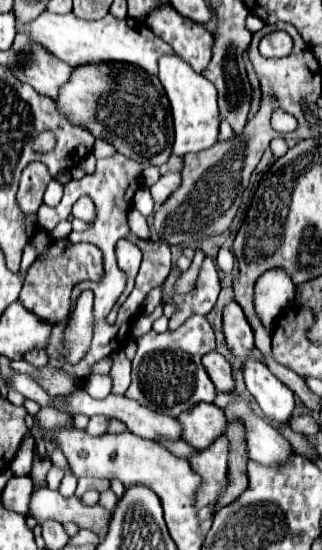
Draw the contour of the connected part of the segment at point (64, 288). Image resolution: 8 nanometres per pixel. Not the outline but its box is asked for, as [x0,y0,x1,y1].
[18,239,102,323]

